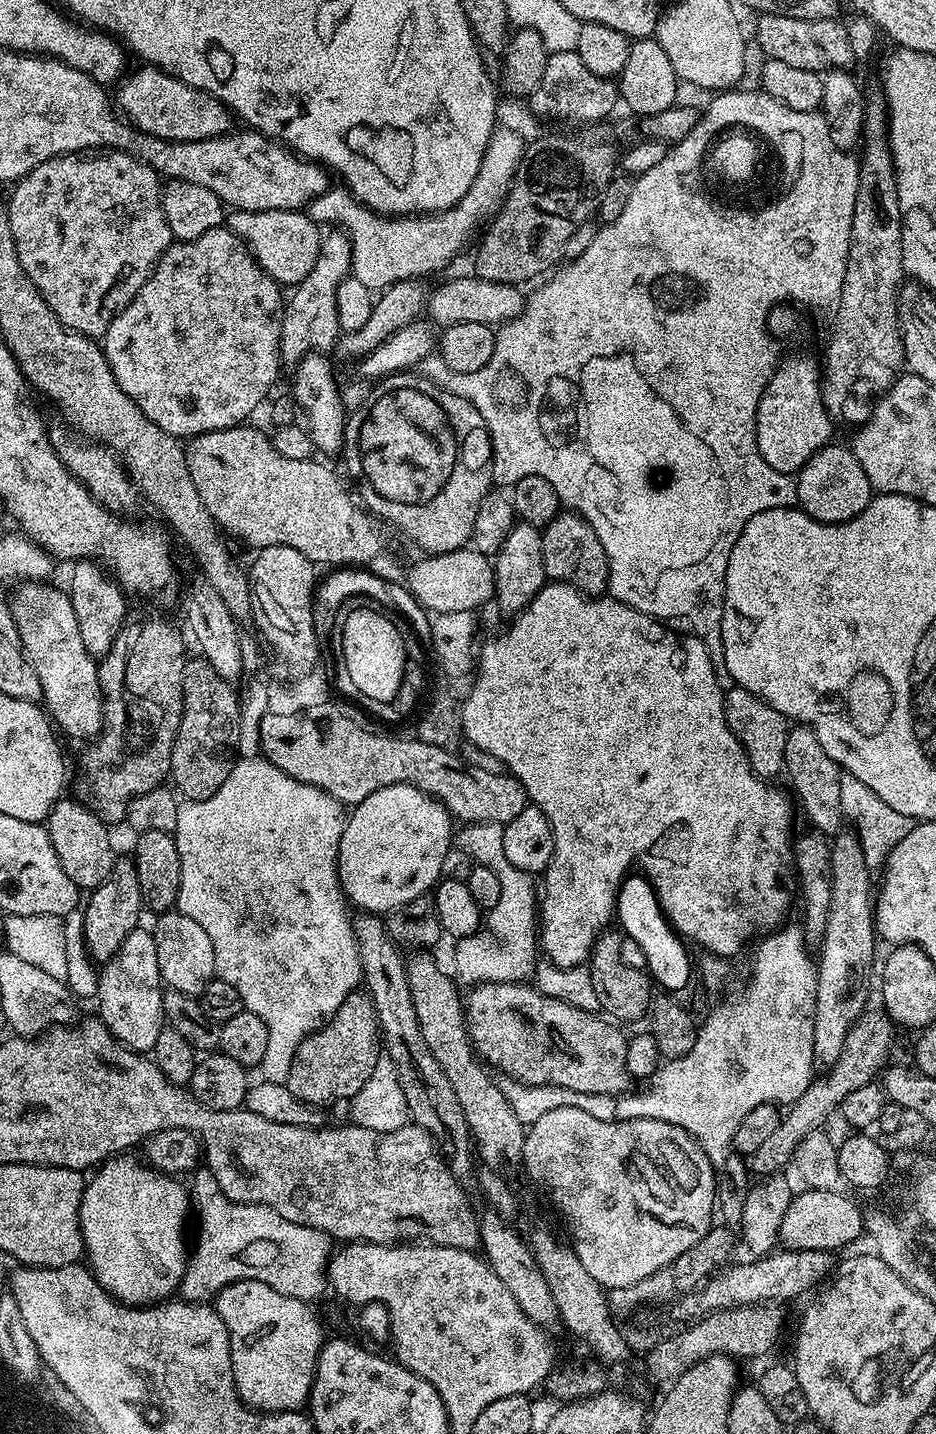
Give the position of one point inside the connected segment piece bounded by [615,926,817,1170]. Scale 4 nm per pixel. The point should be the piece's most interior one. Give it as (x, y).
(759, 1049)

